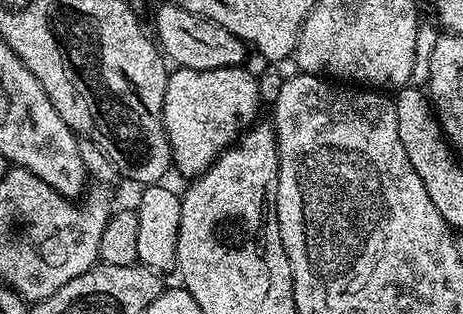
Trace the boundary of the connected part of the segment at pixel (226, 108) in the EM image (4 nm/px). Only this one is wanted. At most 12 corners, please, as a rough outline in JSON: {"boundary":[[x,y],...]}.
{"boundary":[[176,67],[163,125],[174,171],[202,174],[256,123],[246,67]]}

